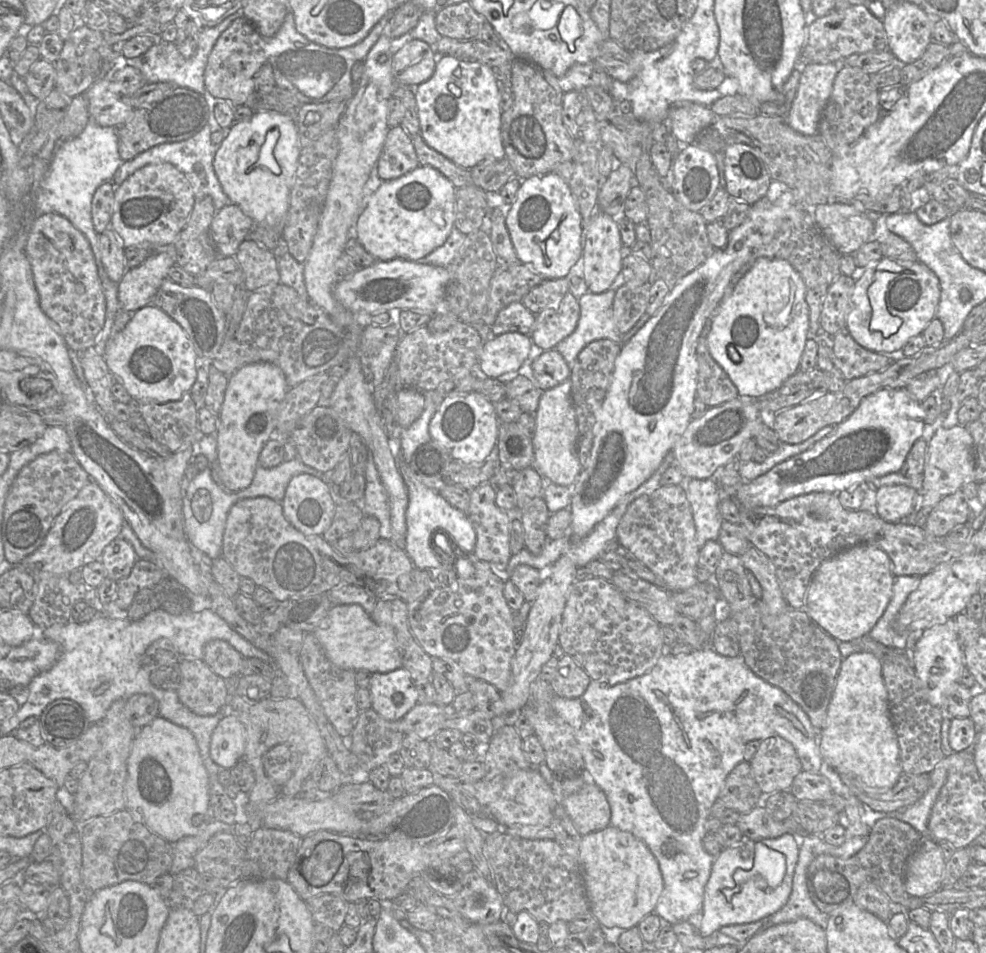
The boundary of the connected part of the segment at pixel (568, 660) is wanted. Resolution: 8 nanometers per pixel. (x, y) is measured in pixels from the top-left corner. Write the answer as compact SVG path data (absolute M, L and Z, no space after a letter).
M568 654L559 659L557 673L550 682L554 695L564 698L579 698L592 679Z

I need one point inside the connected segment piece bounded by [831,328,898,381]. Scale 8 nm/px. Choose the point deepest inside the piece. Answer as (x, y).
(852, 360)

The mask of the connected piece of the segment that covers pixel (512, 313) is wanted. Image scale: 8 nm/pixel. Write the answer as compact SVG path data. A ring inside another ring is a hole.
M515 301L504 307L491 326L495 336L507 332L519 332L530 335L535 324L535 315L521 301Z

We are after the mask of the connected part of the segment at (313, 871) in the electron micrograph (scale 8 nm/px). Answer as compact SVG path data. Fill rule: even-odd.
M322 841L302 862L301 873L312 886L324 886L333 879L342 861L342 847L334 841Z

